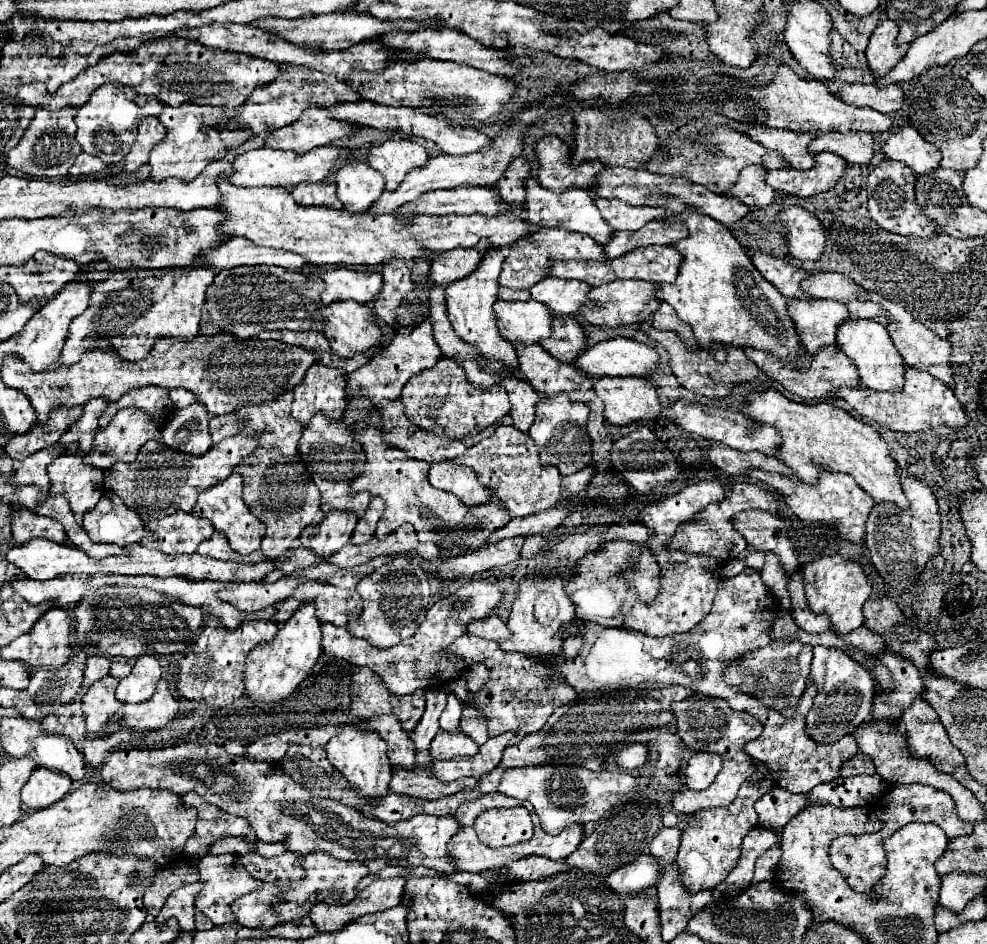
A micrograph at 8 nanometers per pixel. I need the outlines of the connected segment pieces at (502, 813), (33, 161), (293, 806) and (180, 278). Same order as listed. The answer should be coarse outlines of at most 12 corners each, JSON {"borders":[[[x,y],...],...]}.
{"borders":[[[523,807],[479,815],[475,831],[487,847],[529,839],[533,823]],[[37,109],[13,169],[65,177],[81,145],[73,111]],[[185,741],[115,751],[117,791],[195,791],[259,841],[371,873],[457,873],[453,815],[395,825],[311,795],[279,763]],[[211,269],[111,271],[59,367],[199,333]]]}

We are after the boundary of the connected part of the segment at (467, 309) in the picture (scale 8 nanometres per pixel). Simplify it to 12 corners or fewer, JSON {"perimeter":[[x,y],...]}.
{"perimeter":[[503,249],[447,287],[453,331],[489,361],[519,365],[495,327]]}

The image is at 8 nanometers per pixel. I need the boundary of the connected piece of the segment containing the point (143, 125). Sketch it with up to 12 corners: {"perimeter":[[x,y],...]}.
{"perimeter":[[155,117],[139,121],[137,139],[125,155],[125,171],[149,161],[151,149],[165,139]]}

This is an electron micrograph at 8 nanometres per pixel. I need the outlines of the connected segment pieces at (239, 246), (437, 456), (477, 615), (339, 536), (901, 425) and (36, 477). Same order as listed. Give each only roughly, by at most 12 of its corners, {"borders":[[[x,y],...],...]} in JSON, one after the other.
{"borders":[[[233,237],[201,259],[213,271],[239,265],[299,269],[309,261],[293,251],[259,247]],[[399,399],[379,413],[381,437],[427,463],[455,459],[483,435],[451,443],[409,423]],[[467,581],[425,613],[417,635],[375,651],[321,625],[327,657],[369,667],[397,695],[445,687],[463,661],[441,657],[501,601]],[[329,513],[303,531],[301,547],[329,559],[357,525],[353,513]],[[905,369],[899,393],[843,391],[863,421],[899,433],[967,427],[953,391]],[[57,443],[19,463],[11,483],[47,491],[51,457],[75,455],[75,443]]]}

